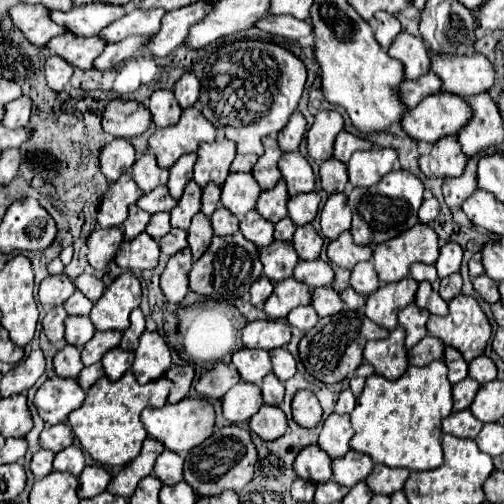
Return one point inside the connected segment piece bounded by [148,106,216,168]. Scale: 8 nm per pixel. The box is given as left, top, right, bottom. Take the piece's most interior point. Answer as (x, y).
(170, 143)

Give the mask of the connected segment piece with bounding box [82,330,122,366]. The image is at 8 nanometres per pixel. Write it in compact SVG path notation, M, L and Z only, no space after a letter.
M118 330L96 332L92 336L92 340L88 340L88 344L84 344L84 348L82 348L84 366L96 364L108 350L112 350L120 344L120 338L122 338L122 332L118 332Z

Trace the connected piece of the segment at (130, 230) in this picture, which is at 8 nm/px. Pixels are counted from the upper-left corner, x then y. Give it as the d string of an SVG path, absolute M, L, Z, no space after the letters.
M132 204L132 208L128 208L128 218L122 224L122 228L124 228L124 240L132 240L138 234L142 234L144 228L146 228L146 224L148 224L148 220L150 220L150 214L144 212L142 208L138 208L136 204Z

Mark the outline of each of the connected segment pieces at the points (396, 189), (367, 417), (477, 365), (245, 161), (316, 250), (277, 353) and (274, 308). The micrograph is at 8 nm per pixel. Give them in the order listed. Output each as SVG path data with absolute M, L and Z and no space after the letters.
M392 170L388 176L384 176L378 184L370 188L350 188L346 192L348 206L352 208L352 238L356 244L364 246L378 246L384 240L390 240L392 236L398 236L400 232L412 228L412 224L418 222L418 208L422 204L422 182L408 170Z
M434 360L422 368L408 366L398 380L372 374L352 412L352 450L368 454L374 462L390 468L434 470L444 462L442 420L452 412L452 384L448 382L444 360Z
M480 354L478 358L474 358L470 362L470 372L468 376L474 378L476 382L484 384L484 382L490 382L490 380L496 380L496 364L492 358L488 358L486 354Z
M248 154L248 156L236 156L232 166L230 166L230 172L252 172L252 166L256 164L258 156L256 154Z
M304 224L296 228L292 244L302 260L316 260L322 250L322 236L314 230L312 224Z
M276 348L270 350L270 358L272 358L272 366L274 366L274 374L284 382L288 378L292 378L296 374L296 360L294 356L286 350L286 348Z
M288 278L274 284L274 292L266 300L264 310L270 318L278 320L278 318L286 318L292 308L304 304L310 304L310 288L298 282L296 278Z

